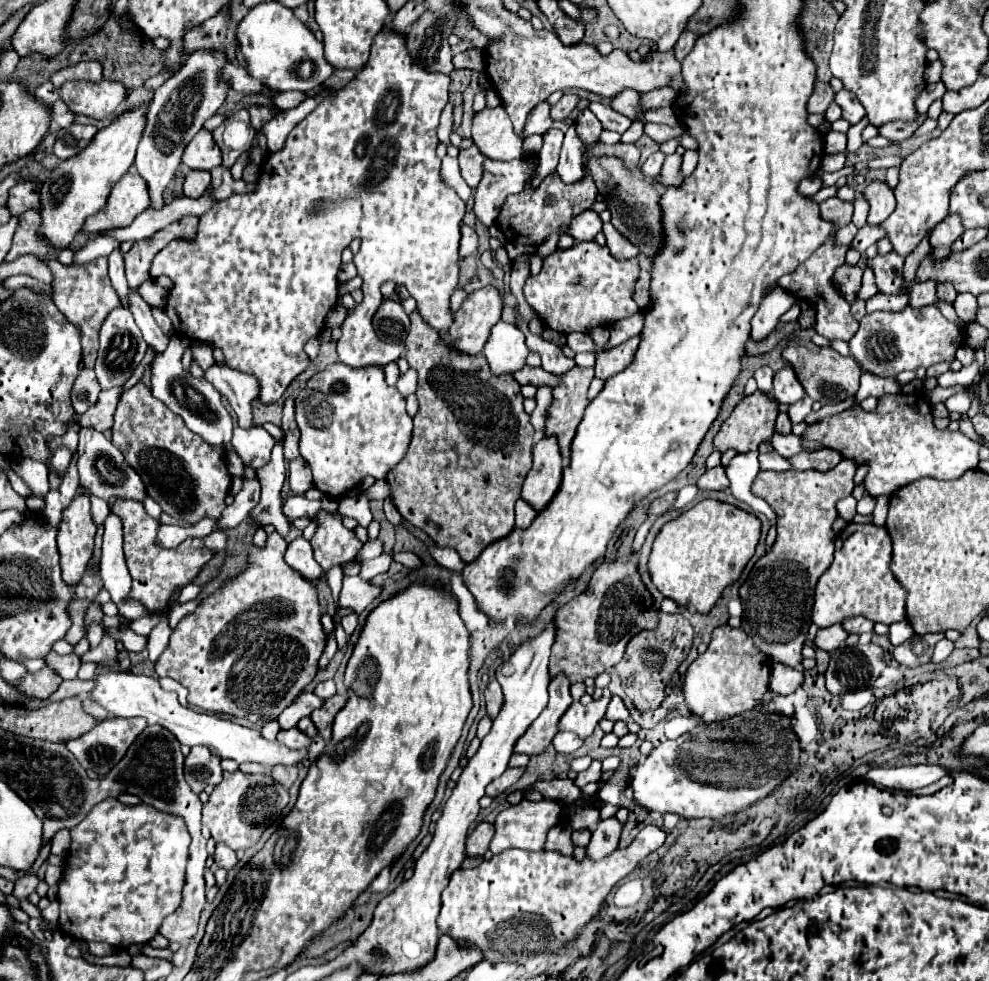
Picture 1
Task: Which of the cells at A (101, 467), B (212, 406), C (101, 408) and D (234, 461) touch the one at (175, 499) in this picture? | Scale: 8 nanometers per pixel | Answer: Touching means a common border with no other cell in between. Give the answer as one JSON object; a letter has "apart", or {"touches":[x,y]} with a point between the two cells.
{"A":{"touches":[130,465]},"B":{"touches":[185,423]},"C":{"touches":[115,410]},"D":{"touches":[226,466]}}

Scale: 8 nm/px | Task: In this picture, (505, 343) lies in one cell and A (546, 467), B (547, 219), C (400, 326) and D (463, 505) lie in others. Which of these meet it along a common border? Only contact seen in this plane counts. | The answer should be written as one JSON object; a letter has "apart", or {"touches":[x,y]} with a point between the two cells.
{"A":"apart","B":"apart","C":"apart","D":{"touches":[490,367]}}

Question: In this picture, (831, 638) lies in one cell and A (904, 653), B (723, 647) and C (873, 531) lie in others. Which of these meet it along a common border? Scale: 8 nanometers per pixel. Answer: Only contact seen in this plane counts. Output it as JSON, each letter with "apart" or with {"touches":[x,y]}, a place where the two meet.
{"A":"apart","B":"apart","C":{"touches":[830,625]}}

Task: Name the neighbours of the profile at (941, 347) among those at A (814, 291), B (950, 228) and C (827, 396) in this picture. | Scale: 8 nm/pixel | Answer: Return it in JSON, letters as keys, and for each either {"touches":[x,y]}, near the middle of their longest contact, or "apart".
{"A":{"touches":[855,332]},"B":"apart","C":{"touches":[857,362]}}

